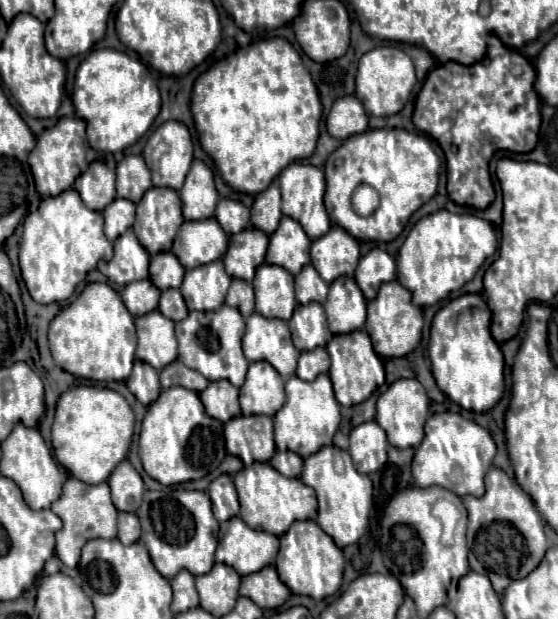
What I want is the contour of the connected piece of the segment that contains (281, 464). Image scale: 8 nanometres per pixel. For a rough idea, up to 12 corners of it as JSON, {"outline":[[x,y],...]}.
{"outline":[[275,452],[269,464],[283,476],[297,478],[303,458]]}

